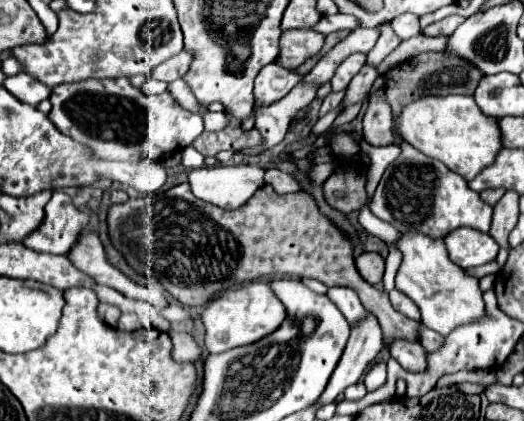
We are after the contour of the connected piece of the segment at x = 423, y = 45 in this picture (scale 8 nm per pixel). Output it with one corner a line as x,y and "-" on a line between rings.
417,34
409,40
403,40
381,64
379,64
379,74
385,74
385,70
391,66
399,66
399,62
403,60
411,60
413,56
421,54
421,52
441,52
445,50
445,44
447,44
447,38
429,38
429,36
423,36
423,34

